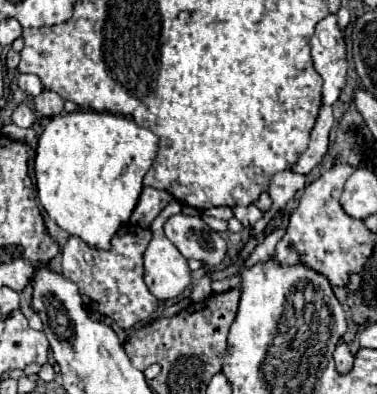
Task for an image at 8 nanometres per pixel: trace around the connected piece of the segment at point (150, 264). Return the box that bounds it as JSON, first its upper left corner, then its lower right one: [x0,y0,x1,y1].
[145,200,191,300]

